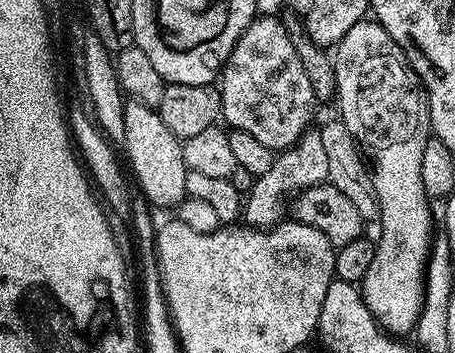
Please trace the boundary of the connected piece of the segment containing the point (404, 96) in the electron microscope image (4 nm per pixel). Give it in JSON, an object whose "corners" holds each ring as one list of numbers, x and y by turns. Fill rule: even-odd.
{"corners":[[364,19,360,23,356,23,356,27,352,27,352,31,348,31,348,35,344,35,344,39,333,50,332,60,335,67,336,77,336,104,340,112,340,119,348,127,348,131,352,135,352,139,357,143,358,148,365,160,368,162,370,178,372,179,372,187,376,187,376,199,378,200,378,216,377,220,382,221,382,234,376,237,374,246,374,258,372,259,372,267,368,267,368,275,361,281,360,289,366,298,366,305,370,308,379,325,391,335,406,335,415,328,418,316,422,307,423,282,426,280,427,262,430,260,431,242,436,234,436,224,433,215,430,213,430,200,424,191,424,183,420,179,420,162,424,156,424,143,428,143,428,139,432,136,430,131,430,104,426,102,426,91,419,81,416,71,408,63,408,59,404,55,404,51,396,44,388,35,388,31,384,31,384,27,373,19]]}

